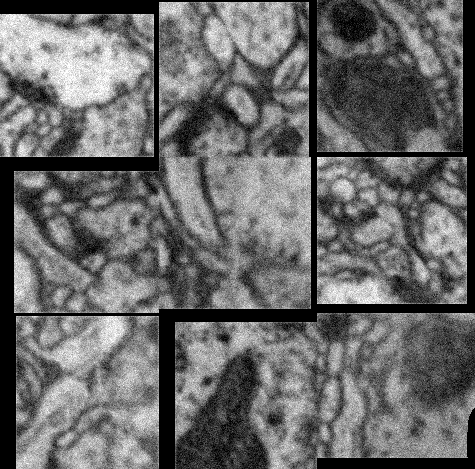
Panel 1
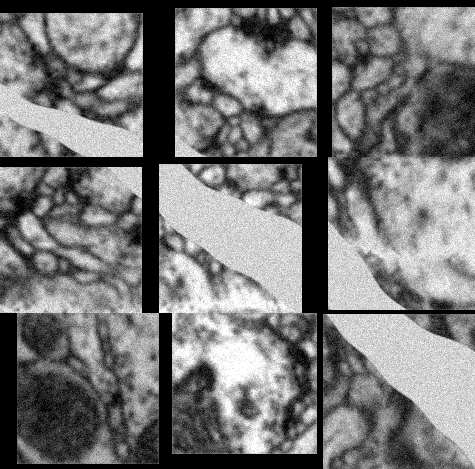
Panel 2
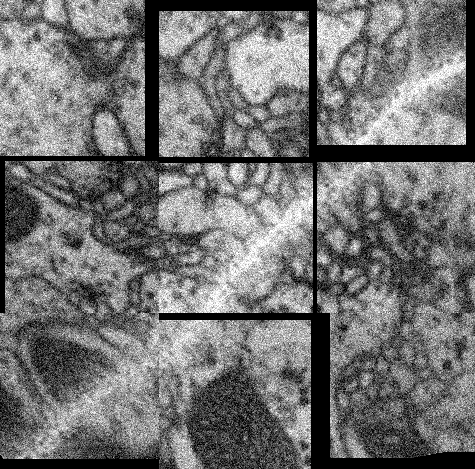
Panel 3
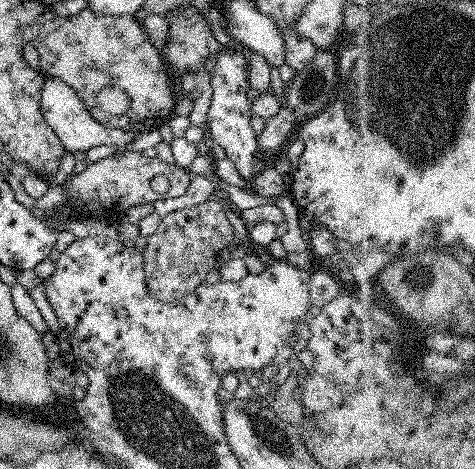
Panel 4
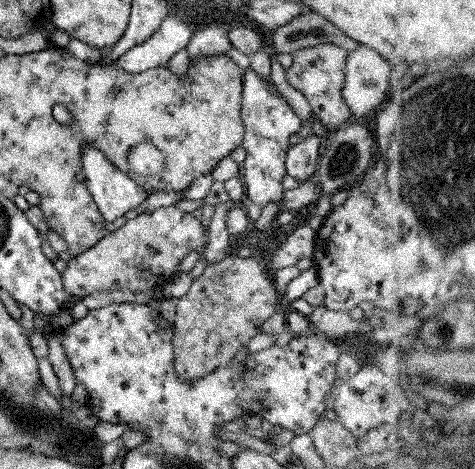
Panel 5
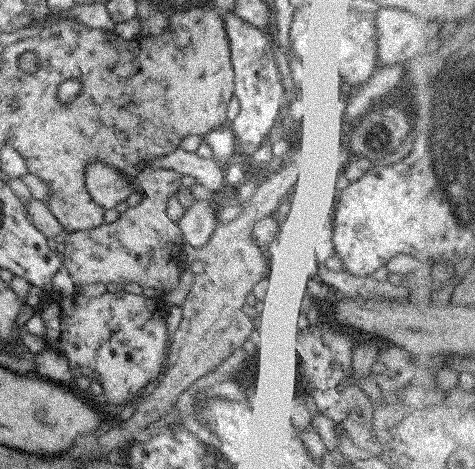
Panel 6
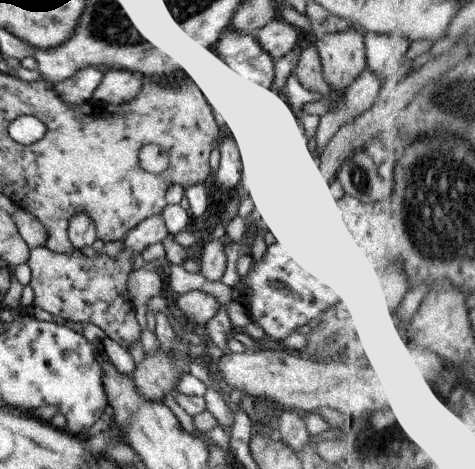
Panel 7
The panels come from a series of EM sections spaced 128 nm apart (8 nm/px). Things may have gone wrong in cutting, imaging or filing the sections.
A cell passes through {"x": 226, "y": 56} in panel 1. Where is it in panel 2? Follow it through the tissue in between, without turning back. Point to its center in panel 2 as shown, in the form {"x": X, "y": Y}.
{"x": 33, "y": 24}

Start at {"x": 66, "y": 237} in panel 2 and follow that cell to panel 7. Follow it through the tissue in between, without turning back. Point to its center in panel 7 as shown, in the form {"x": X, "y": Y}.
{"x": 96, "y": 292}

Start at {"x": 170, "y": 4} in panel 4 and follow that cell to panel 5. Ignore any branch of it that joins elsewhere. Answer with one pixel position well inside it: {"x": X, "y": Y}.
{"x": 211, "y": 41}

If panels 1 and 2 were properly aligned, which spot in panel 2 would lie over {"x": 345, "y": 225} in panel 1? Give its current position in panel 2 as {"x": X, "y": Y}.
{"x": 135, "y": 258}

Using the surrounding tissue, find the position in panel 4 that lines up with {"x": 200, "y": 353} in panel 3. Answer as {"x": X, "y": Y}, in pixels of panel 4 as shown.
{"x": 117, "y": 331}

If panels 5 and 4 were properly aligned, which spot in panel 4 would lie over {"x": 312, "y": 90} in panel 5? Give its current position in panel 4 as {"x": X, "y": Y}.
{"x": 278, "y": 29}

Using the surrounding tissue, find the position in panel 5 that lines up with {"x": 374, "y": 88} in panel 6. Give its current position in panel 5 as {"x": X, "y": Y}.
{"x": 350, "y": 120}

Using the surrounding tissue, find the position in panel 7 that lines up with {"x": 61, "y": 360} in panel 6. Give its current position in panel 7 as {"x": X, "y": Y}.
{"x": 11, "y": 388}

